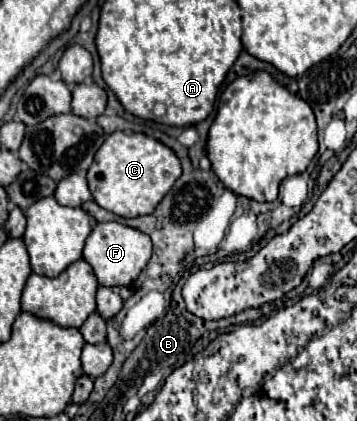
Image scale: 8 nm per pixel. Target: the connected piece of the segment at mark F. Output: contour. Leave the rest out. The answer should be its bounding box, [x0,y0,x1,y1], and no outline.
[82,222,152,286]

